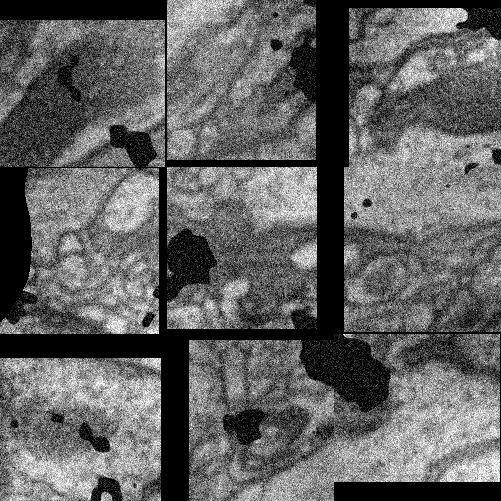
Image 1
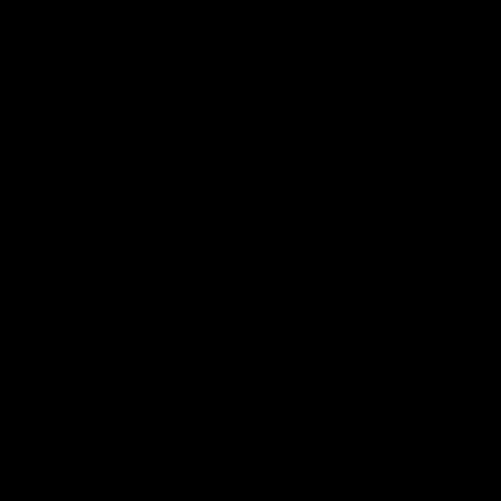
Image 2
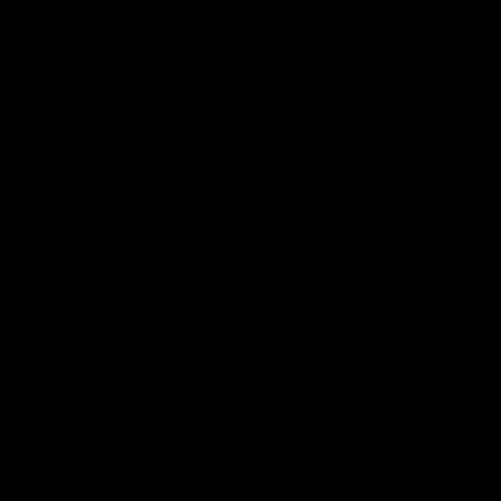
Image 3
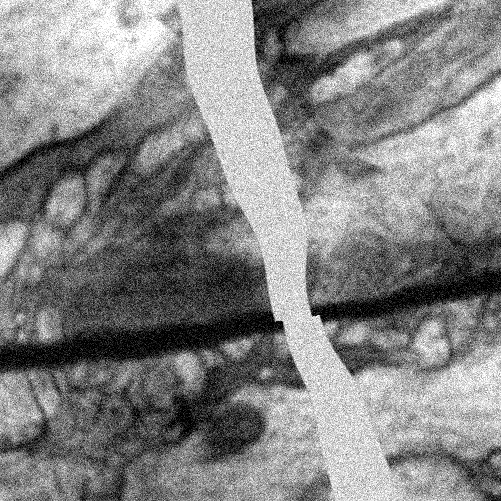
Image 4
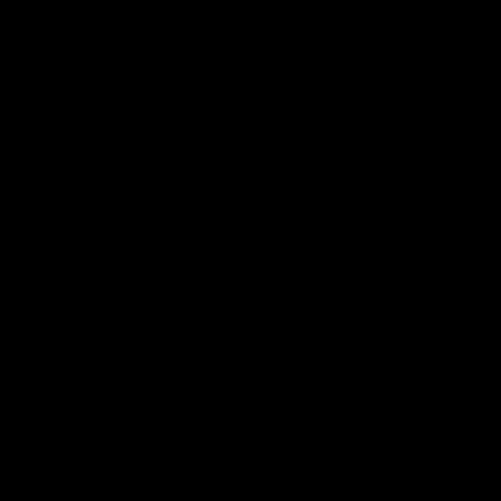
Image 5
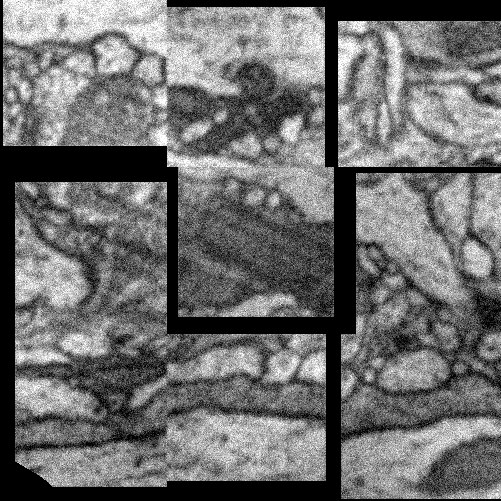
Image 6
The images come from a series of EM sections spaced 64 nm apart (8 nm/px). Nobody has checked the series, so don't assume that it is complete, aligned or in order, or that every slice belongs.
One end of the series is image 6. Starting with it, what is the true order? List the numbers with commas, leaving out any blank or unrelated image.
6, 4, 1

